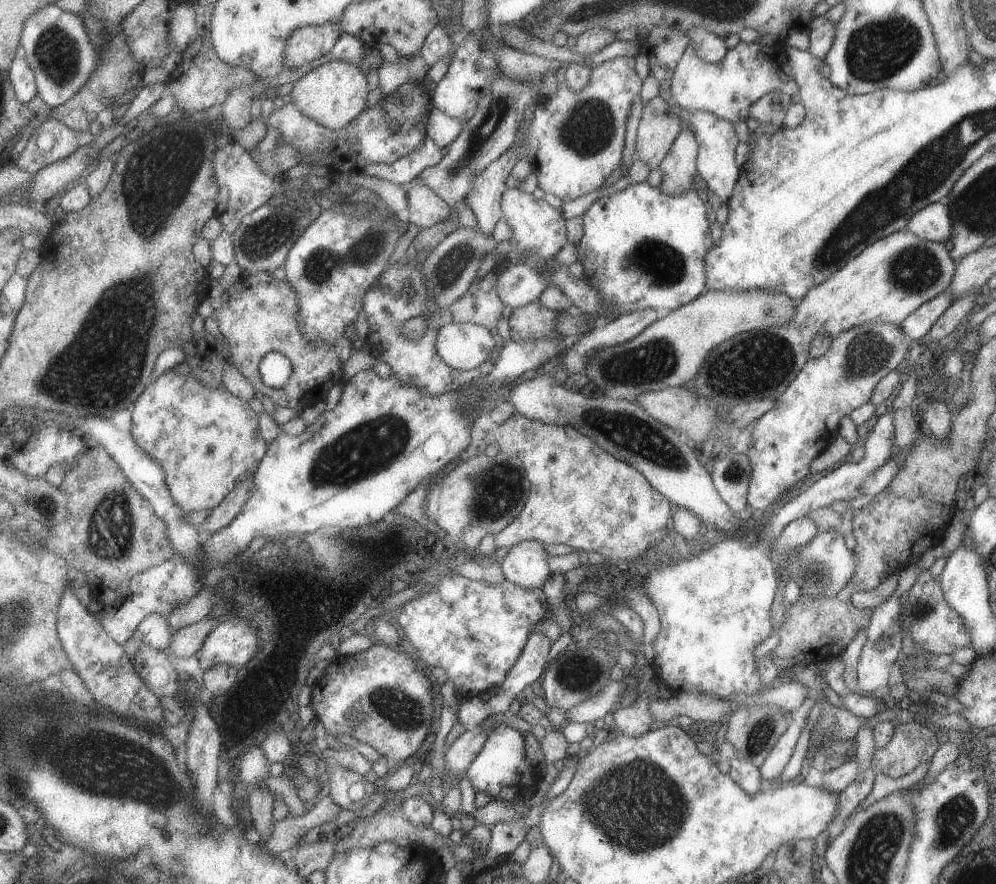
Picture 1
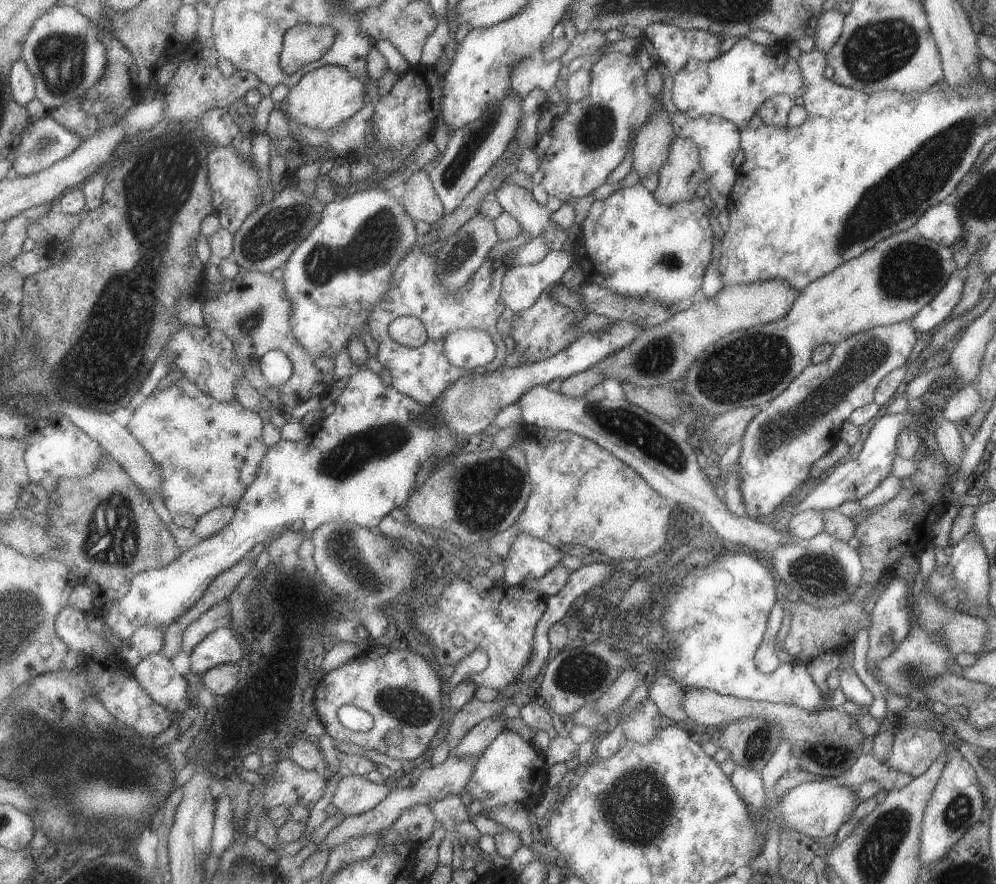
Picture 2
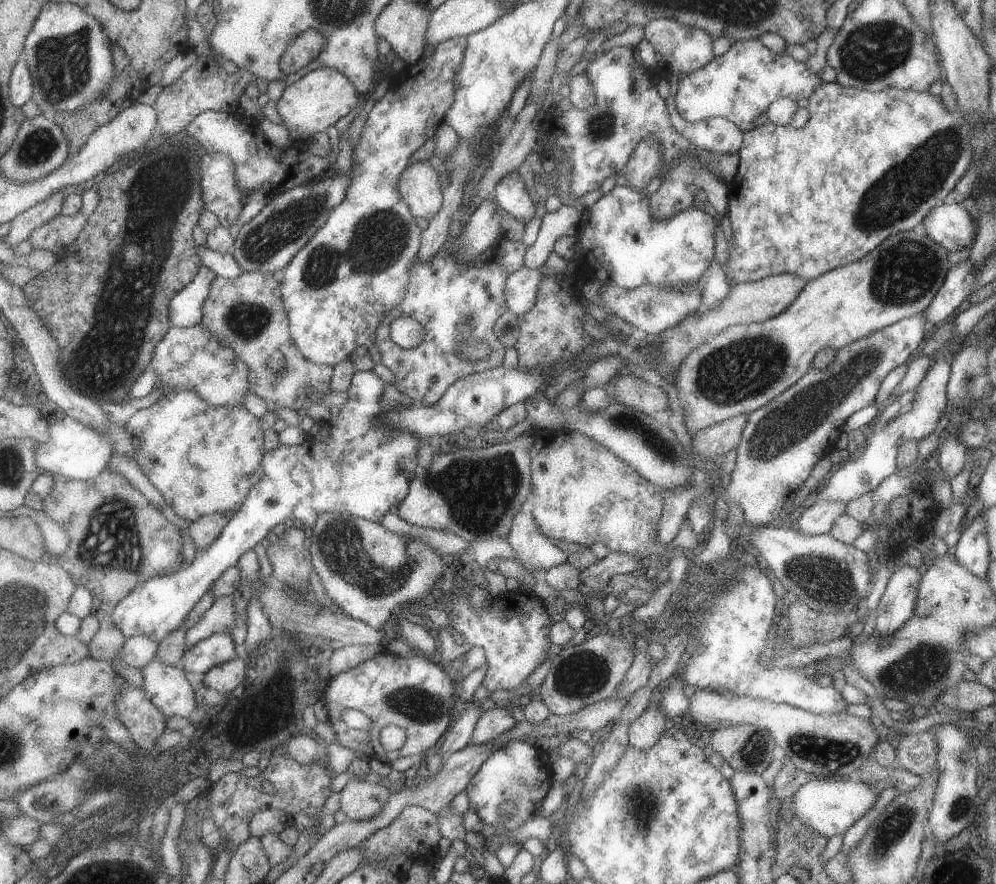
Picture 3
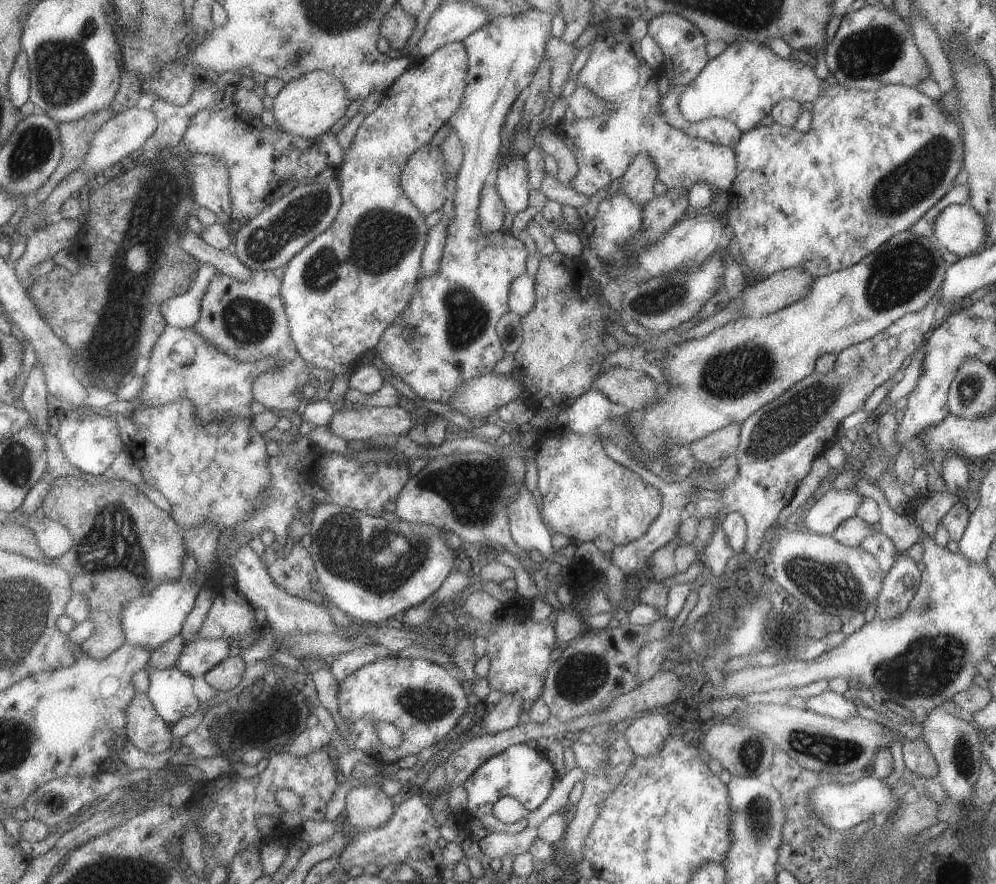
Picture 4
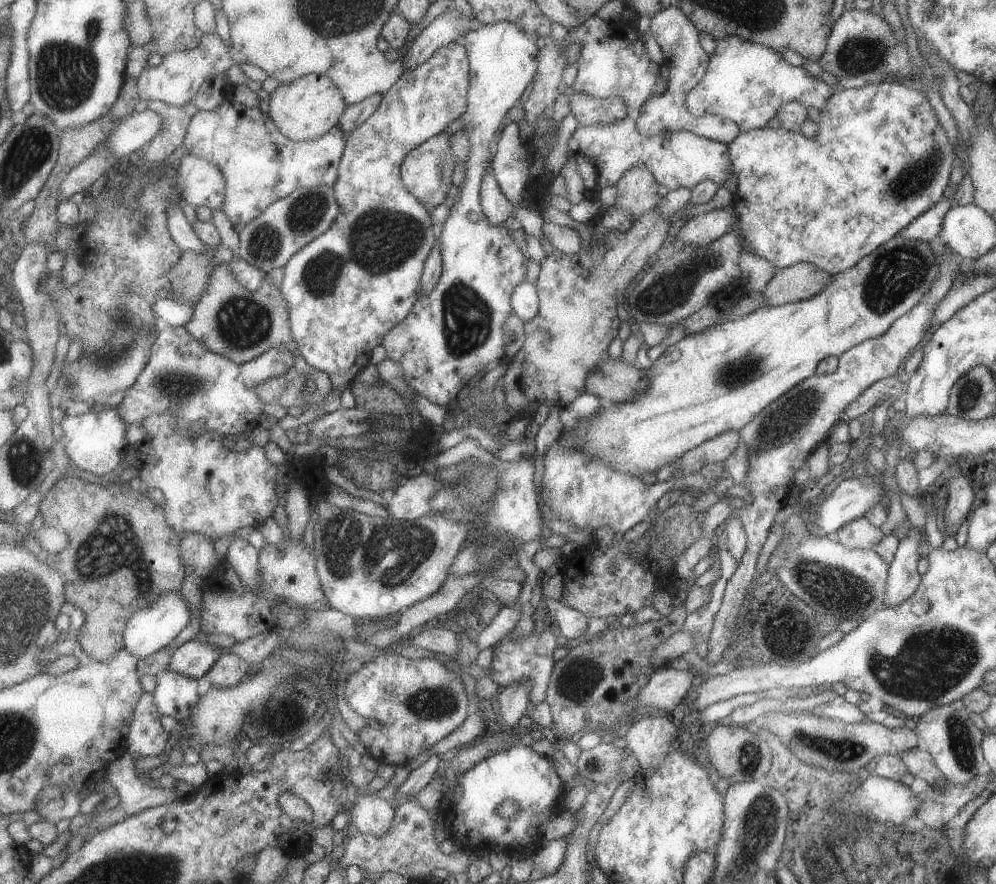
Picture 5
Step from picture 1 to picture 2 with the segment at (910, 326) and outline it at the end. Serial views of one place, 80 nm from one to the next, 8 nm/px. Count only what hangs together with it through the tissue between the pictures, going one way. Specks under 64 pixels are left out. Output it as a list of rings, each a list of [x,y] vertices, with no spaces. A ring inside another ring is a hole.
[[[955,270],[947,279],[945,286],[928,302],[909,322],[914,326],[916,334],[935,330],[942,325],[951,314],[952,308],[960,299],[964,287],[964,270]]]

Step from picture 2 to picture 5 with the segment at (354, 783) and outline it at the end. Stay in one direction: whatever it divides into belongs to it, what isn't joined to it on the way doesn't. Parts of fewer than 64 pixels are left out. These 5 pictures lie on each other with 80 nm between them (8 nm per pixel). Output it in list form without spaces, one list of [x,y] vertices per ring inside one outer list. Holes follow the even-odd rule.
[[[366,790],[359,791],[355,804],[350,805],[348,811],[359,832],[376,837],[387,834],[394,817],[394,809],[389,801],[377,798]]]

